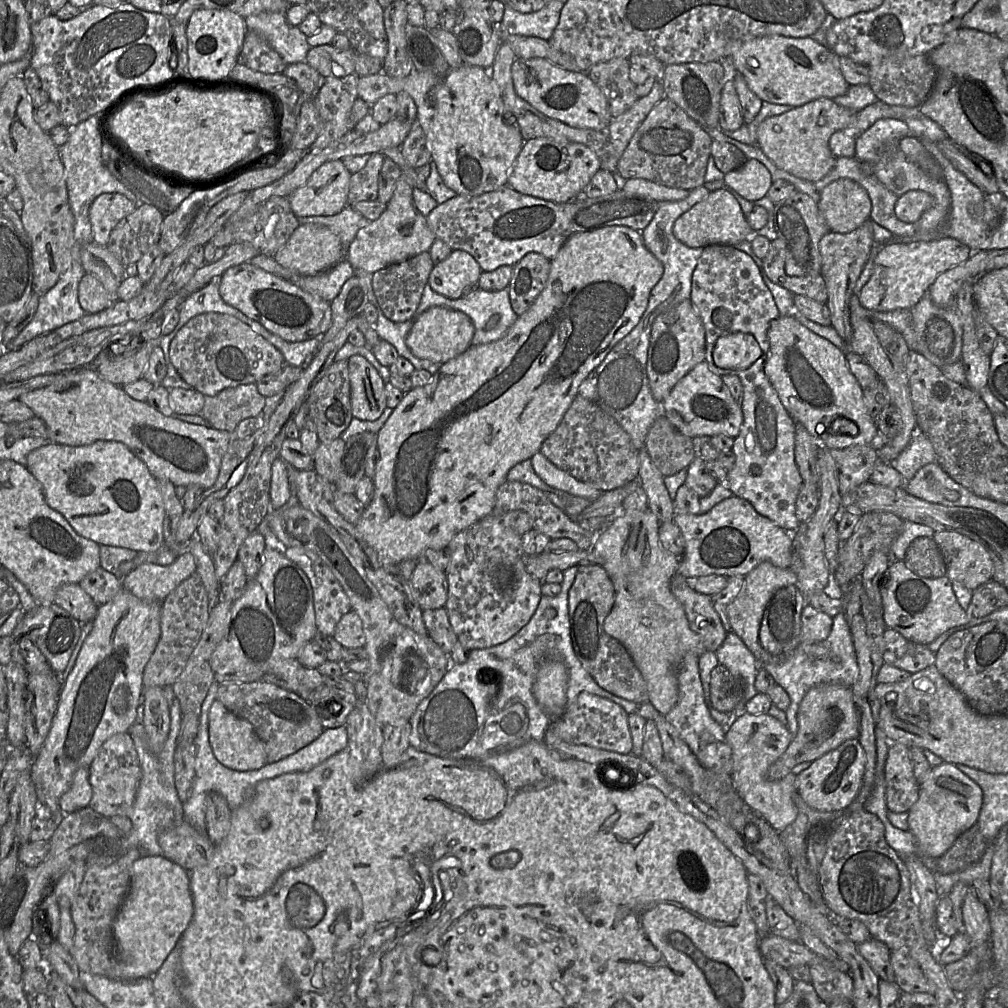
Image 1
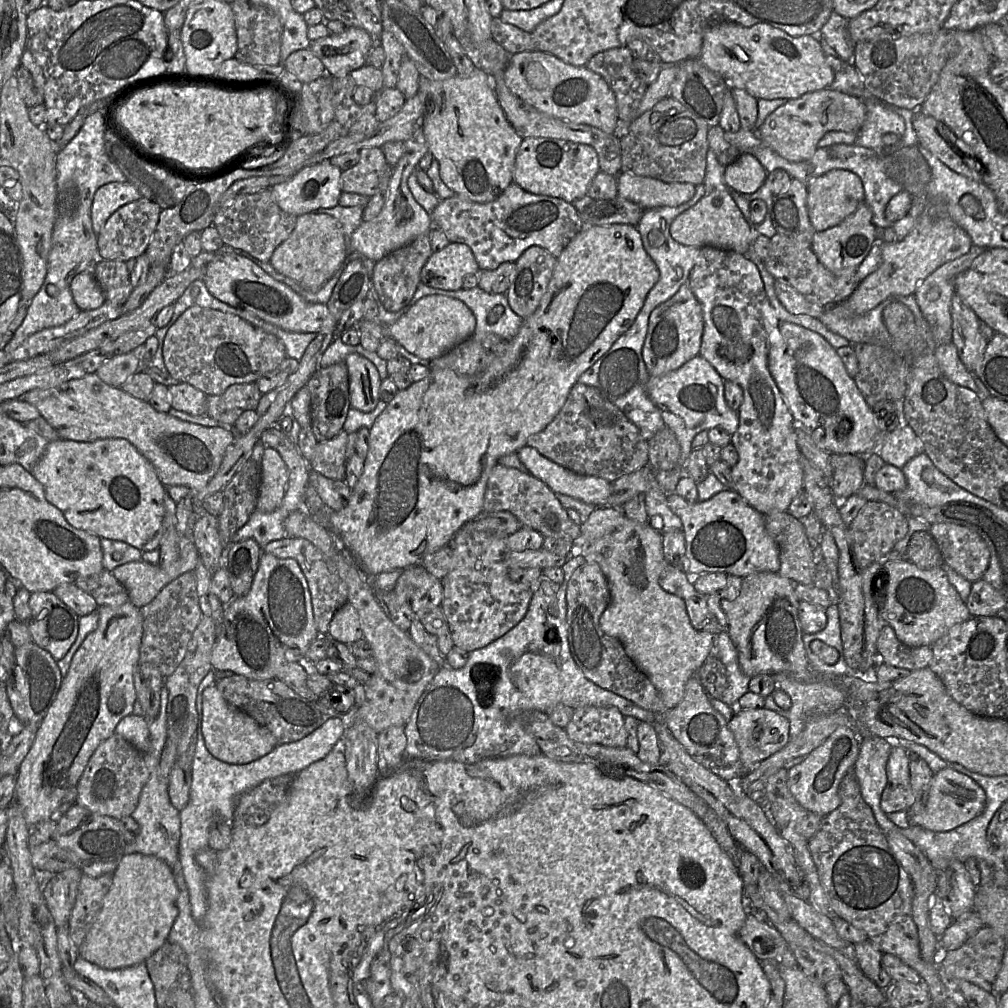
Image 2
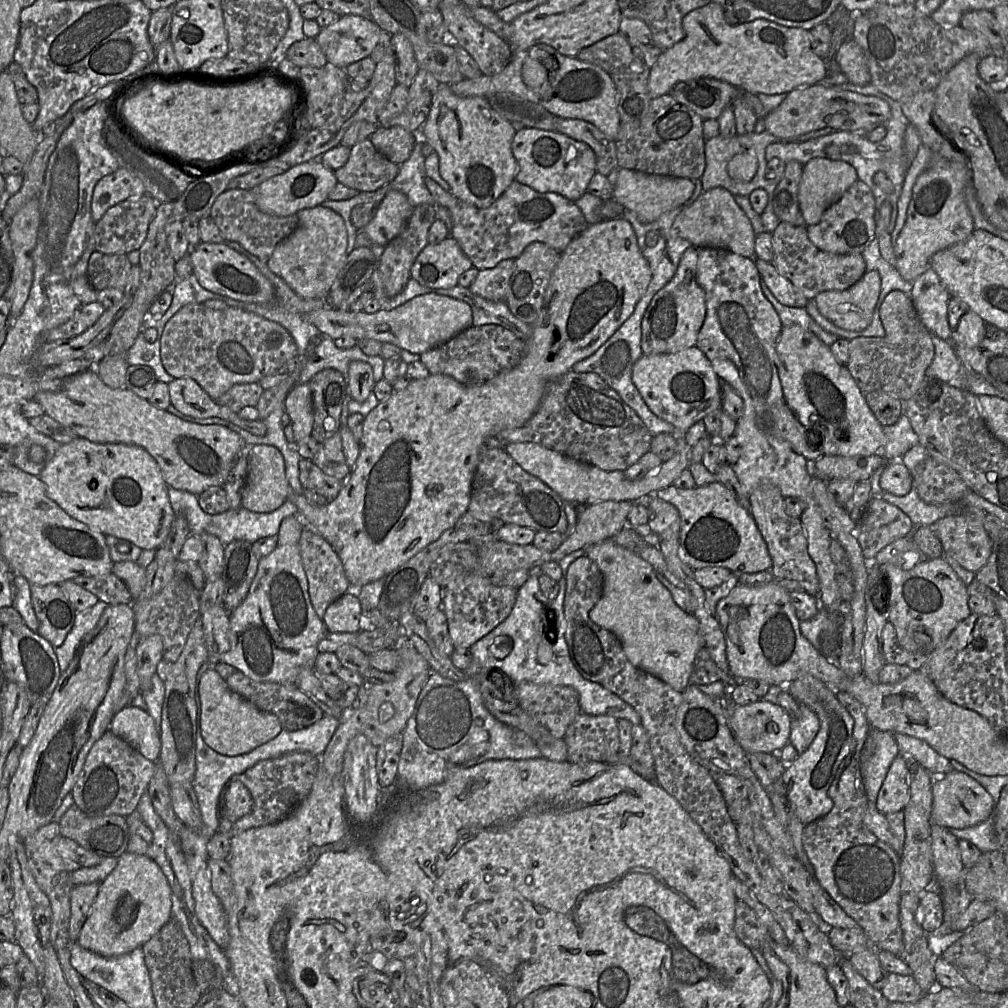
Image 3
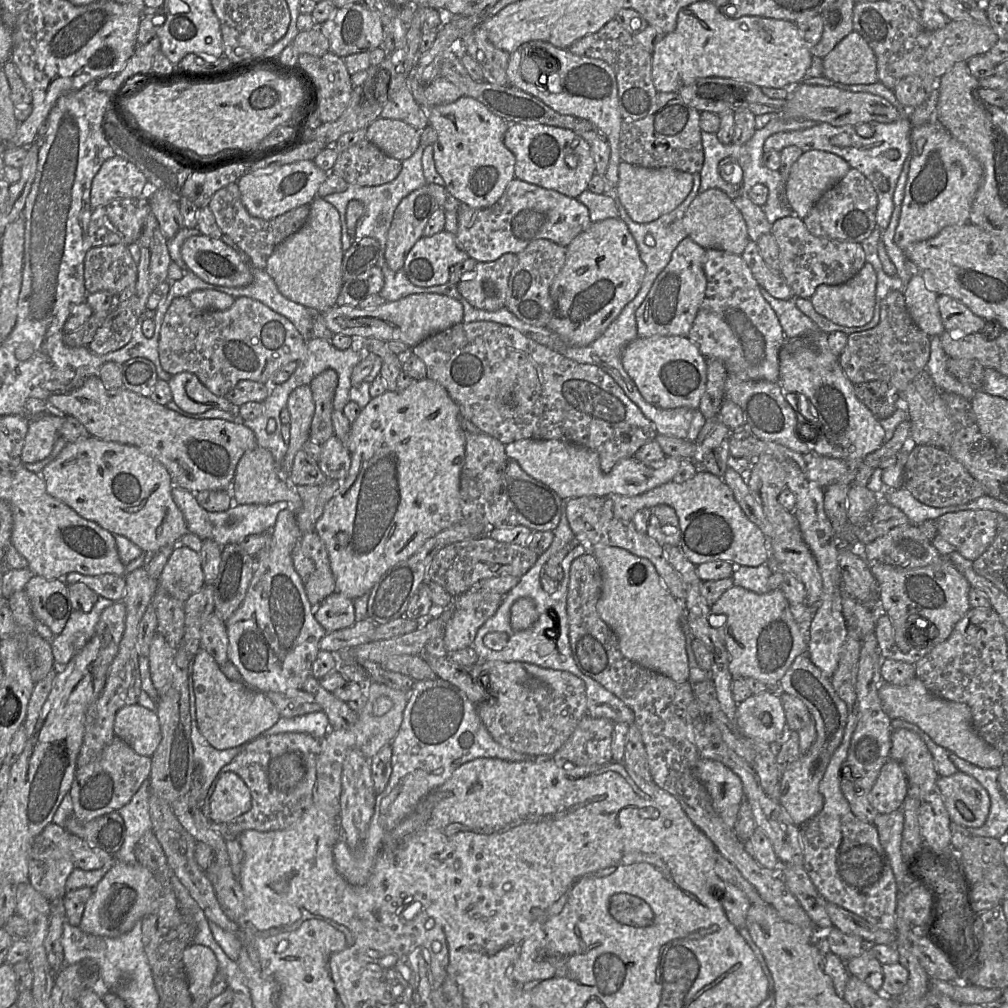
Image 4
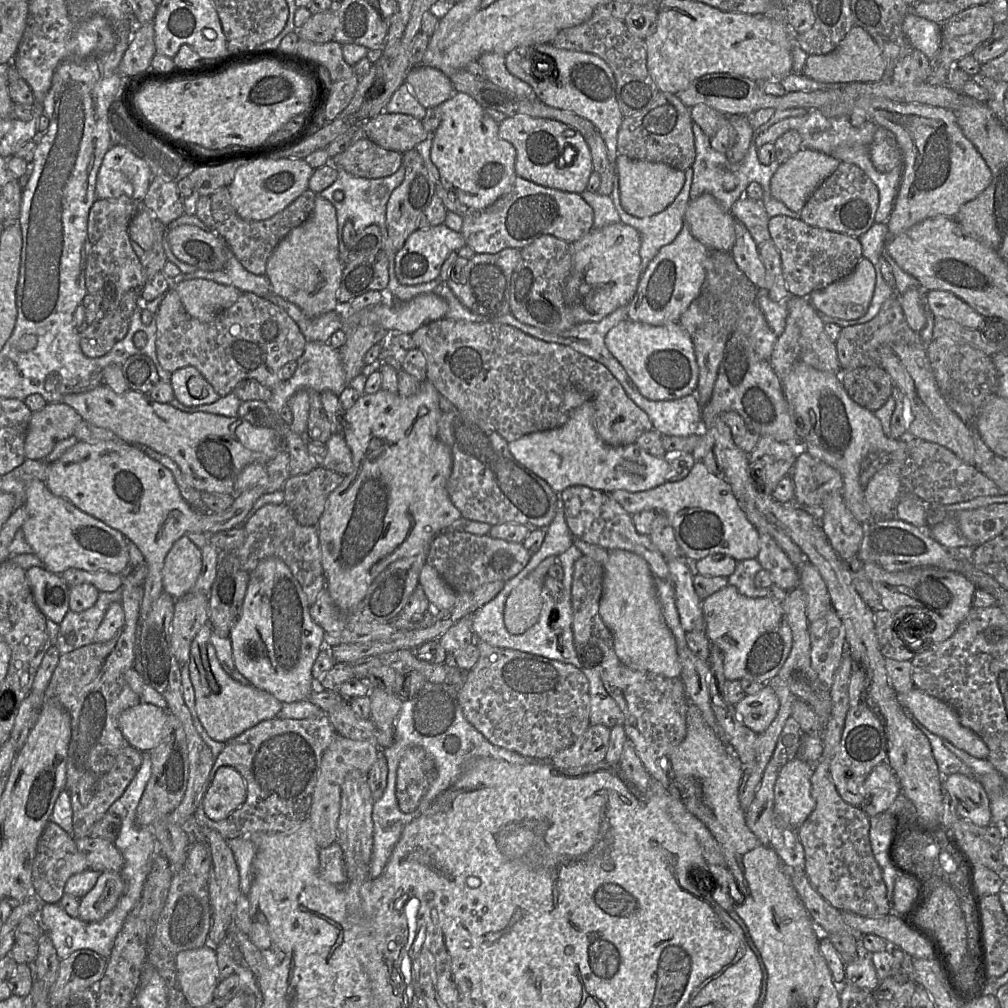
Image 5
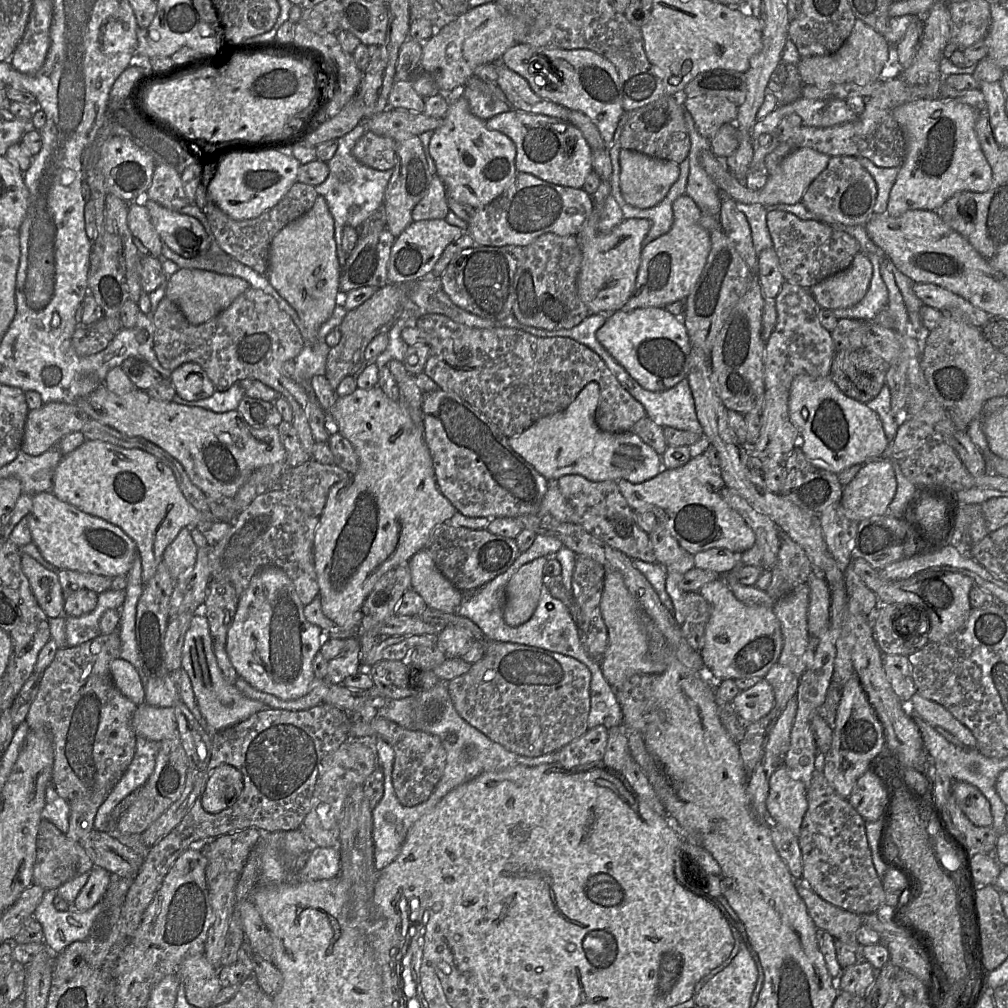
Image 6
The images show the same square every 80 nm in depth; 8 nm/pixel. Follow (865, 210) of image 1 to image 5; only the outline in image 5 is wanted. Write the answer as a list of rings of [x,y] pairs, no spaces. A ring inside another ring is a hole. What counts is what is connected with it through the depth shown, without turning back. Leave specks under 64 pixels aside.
[[[803,147],[779,165],[771,179],[771,195],[790,210],[801,213],[811,194],[839,164],[840,160],[832,156]]]

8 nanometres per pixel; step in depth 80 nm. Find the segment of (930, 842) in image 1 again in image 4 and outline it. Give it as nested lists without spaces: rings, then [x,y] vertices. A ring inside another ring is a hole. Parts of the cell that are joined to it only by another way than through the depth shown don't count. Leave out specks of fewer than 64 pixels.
[[[956,772],[939,777],[937,785],[951,822],[966,828],[979,828],[988,818],[990,797],[972,776]]]

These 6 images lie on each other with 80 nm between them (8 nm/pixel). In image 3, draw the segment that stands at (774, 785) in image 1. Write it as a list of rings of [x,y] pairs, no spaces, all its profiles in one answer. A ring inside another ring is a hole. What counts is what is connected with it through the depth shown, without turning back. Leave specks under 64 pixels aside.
[[[764,698],[744,706],[731,705],[728,724],[736,741],[747,754],[761,752],[776,755],[789,743],[791,718],[780,705]]]

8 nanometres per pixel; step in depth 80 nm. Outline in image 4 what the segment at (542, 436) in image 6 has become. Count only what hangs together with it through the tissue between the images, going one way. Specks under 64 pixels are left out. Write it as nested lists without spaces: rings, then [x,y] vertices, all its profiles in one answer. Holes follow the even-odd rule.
[[[522,439],[505,445],[506,454],[515,460],[523,471],[551,488],[562,500],[582,496],[608,497],[619,494],[636,496],[671,482],[677,473],[681,458],[667,457],[644,463],[635,457],[618,461],[607,473],[600,468],[598,454],[586,447],[562,440]]]

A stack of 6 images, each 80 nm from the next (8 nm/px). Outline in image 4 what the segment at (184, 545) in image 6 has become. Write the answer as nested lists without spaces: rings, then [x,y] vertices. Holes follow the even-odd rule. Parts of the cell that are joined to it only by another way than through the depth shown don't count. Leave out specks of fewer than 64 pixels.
[[[177,544],[158,578],[169,596],[185,601],[204,586],[204,574],[198,552]]]

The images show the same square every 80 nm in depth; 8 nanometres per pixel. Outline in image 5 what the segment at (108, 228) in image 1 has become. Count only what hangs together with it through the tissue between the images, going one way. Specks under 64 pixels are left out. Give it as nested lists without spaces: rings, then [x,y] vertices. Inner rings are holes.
[[[112,145],[103,157],[96,185],[96,199],[126,196],[143,200],[152,180],[148,164],[128,148]]]

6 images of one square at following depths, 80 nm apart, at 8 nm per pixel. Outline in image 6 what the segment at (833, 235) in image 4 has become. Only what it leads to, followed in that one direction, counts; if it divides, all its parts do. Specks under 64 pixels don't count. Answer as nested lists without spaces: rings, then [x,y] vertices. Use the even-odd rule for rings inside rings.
[[[832,156],[824,171],[806,189],[804,206],[826,224],[839,223],[847,226],[865,226],[874,214],[877,185],[870,173],[854,156]]]

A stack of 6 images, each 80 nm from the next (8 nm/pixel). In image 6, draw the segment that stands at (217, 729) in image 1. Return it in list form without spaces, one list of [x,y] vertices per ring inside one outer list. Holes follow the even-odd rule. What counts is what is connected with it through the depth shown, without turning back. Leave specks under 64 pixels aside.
[[[204,606],[203,609],[197,607],[185,634],[182,669],[187,672],[191,680],[202,717],[207,725],[216,731],[234,726],[260,711],[270,709],[267,705],[242,695],[234,684],[228,683],[223,677],[213,651],[213,640]]]

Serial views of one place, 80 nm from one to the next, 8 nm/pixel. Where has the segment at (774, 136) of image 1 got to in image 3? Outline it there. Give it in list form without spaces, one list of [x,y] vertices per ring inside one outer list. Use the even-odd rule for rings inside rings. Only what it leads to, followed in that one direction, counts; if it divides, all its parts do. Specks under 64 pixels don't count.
[[[823,83],[792,90],[785,100],[764,117],[765,131],[779,141],[796,142],[812,131],[832,128],[861,133],[865,128],[881,125],[891,117],[889,104],[875,96],[833,89]]]

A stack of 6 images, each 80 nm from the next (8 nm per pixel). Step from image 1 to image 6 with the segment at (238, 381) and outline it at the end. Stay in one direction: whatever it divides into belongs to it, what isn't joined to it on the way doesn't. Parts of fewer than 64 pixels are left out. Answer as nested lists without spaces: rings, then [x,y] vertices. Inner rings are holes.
[[[250,287],[211,320],[193,325],[179,307],[164,296],[152,315],[152,321],[153,350],[163,368],[173,371],[183,363],[195,362],[204,369],[218,391],[225,391],[235,382],[247,378],[261,381],[289,402],[293,413],[291,424],[303,449],[312,456],[316,442],[308,421],[309,396],[302,385],[282,372],[283,363],[296,359],[306,344],[300,330],[274,297]]]

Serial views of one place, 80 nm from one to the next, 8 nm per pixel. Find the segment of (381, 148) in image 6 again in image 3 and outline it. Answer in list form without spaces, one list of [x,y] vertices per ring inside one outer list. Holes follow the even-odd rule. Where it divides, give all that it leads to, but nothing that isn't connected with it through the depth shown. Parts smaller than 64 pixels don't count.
[[[369,139],[350,148],[347,163],[334,171],[339,183],[359,192],[373,192],[391,183],[399,165],[388,160]]]

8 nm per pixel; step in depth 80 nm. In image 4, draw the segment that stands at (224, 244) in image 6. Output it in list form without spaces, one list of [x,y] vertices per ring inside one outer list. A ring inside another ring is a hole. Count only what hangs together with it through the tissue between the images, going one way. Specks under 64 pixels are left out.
[[[231,183],[218,190],[213,195],[209,208],[222,233],[230,237],[258,269],[266,268],[268,258],[275,248],[305,224],[310,212],[310,205],[302,205],[271,220],[253,217],[242,203],[237,183]]]

